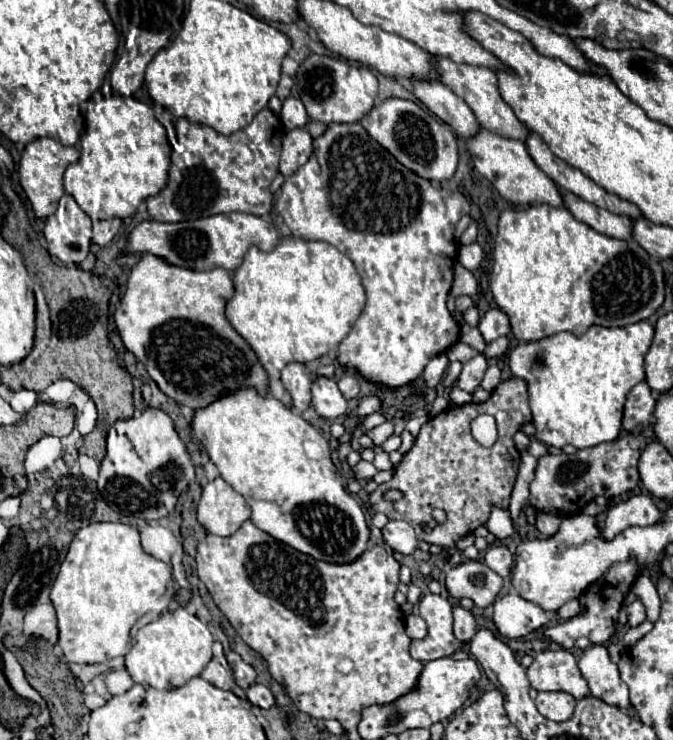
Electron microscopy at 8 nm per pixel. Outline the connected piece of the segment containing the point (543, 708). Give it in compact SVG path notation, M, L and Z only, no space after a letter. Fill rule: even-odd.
M539 692L535 698L535 706L545 718L553 722L563 722L573 716L575 698L567 692Z

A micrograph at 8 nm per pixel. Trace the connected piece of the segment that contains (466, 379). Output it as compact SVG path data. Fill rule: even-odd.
M483 354L471 358L469 362L463 364L463 370L457 378L457 386L465 392L473 392L481 384L485 370L487 370L487 360L485 360Z

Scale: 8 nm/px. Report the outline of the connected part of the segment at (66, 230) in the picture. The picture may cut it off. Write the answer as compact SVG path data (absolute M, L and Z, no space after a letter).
M65 194L59 208L45 224L47 250L63 264L81 264L91 248L91 218L77 206L71 194Z

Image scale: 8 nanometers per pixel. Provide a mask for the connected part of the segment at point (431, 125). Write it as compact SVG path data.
M389 98L377 104L361 120L361 126L365 126L369 136L377 140L385 150L389 150L389 154L393 154L397 162L413 170L417 176L431 182L443 182L453 178L459 162L457 136L449 124L439 122L429 110L423 110L419 104L401 98Z

